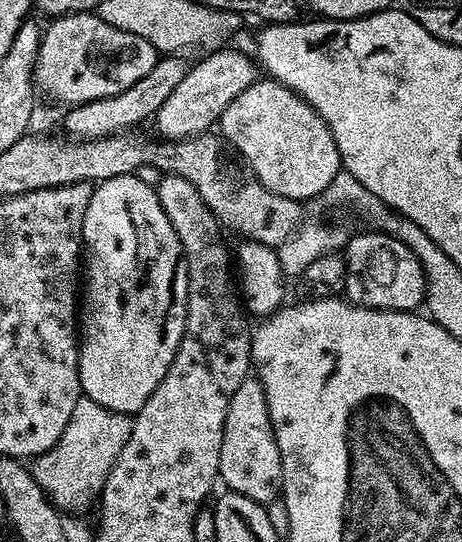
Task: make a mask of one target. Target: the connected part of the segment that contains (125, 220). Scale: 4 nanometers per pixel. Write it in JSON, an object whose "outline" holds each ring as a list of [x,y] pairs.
{"outline":[[[127,173],[118,175],[114,179],[101,181],[93,188],[90,195],[90,207],[86,207],[86,219],[82,223],[82,265],[86,270],[86,280],[82,285],[82,316],[78,321],[78,344],[80,346],[78,375],[83,396],[94,399],[94,403],[102,403],[102,407],[106,407],[110,411],[135,415],[146,403],[146,399],[150,399],[150,395],[154,395],[154,387],[158,387],[158,383],[162,383],[166,371],[170,371],[170,363],[174,363],[174,355],[178,351],[178,343],[182,339],[186,327],[188,269],[184,266],[178,235],[174,231],[170,219],[166,219],[166,211],[162,211],[162,203],[158,203],[158,195],[153,186],[142,183],[142,179]]]}

